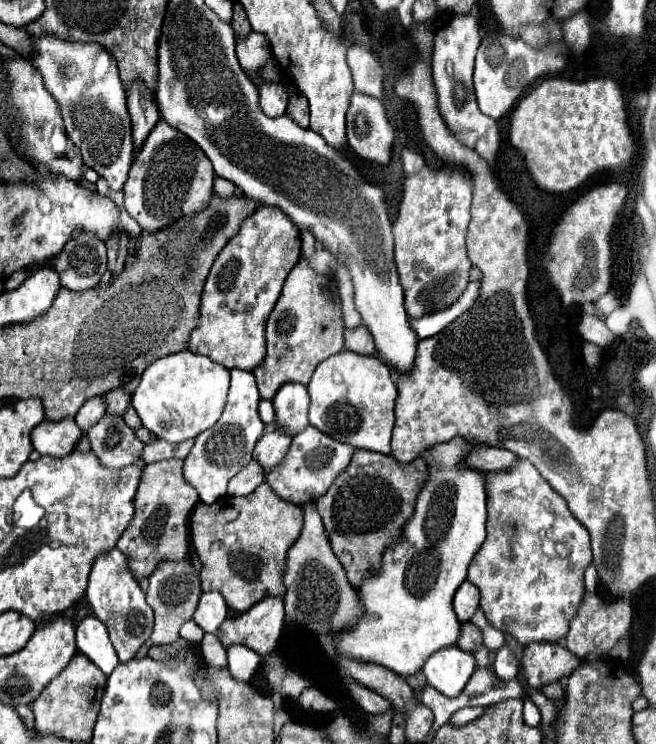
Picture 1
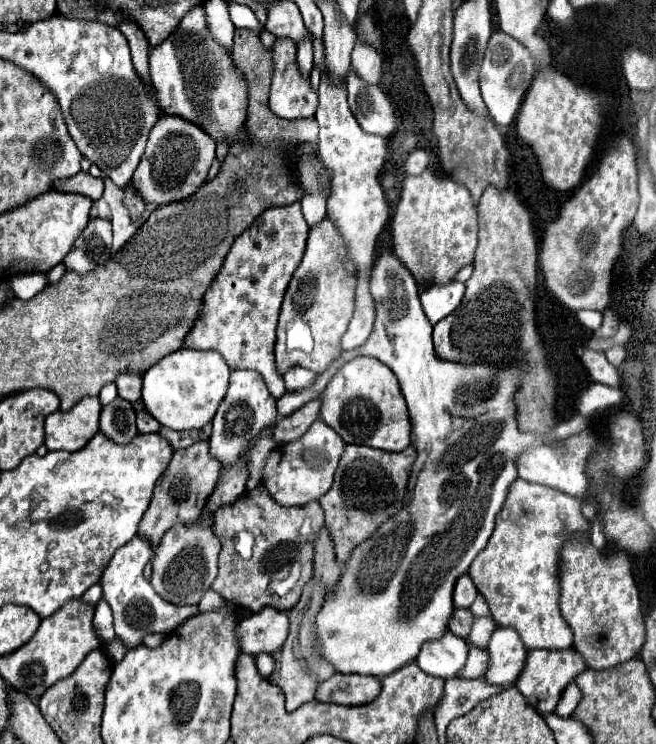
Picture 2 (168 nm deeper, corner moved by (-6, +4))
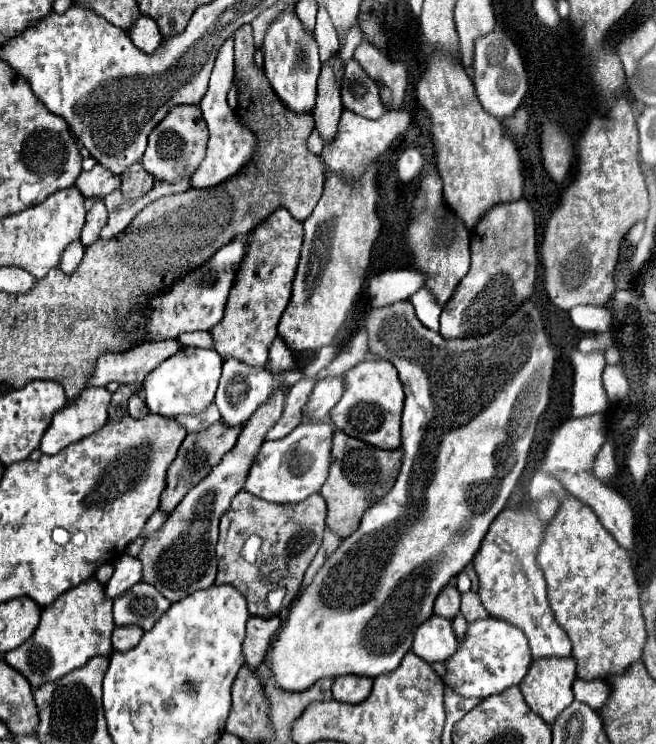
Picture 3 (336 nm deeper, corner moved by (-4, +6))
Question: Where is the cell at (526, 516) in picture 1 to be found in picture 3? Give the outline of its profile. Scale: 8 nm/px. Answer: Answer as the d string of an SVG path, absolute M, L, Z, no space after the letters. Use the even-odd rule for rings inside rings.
M523 503L521 507L503 509L491 523L479 553L475 555L475 571L479 575L479 599L491 617L503 619L519 627L531 645L533 659L545 657L569 657L571 641L563 627L555 623L553 611L547 601L547 585L539 565L535 563L535 551L539 539L543 539L543 527L537 519L537 503Z

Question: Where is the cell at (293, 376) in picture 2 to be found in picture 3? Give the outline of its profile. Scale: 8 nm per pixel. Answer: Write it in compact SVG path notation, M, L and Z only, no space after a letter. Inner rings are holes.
M277 337L277 339L271 343L269 361L271 361L271 371L273 371L273 373L287 371L287 369L293 369L293 367L295 367L293 355L291 355L289 347L285 345L285 341L283 341L281 337Z

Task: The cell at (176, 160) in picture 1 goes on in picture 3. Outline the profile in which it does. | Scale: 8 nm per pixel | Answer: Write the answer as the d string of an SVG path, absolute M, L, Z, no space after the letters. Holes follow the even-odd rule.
M199 105L173 107L167 113L167 117L159 123L159 127L155 127L155 131L151 131L149 145L147 145L147 151L141 159L141 163L155 179L173 183L173 181L197 171L199 163L205 157L207 139L209 139L209 131L207 131L201 111L199 111Z

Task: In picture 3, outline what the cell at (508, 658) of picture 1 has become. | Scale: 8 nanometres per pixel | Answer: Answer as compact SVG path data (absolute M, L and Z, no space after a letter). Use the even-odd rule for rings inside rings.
M485 617L467 623L465 639L459 641L455 655L443 661L445 675L441 677L441 681L447 689L459 693L461 697L485 699L489 695L505 691L507 687L519 685L521 679L527 675L531 661L533 657L531 657L529 641L523 635L523 631L519 631L507 621Z

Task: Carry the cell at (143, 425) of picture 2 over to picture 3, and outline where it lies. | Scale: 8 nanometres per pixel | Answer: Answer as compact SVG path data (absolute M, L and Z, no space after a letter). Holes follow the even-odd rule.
M133 395L133 397L129 399L127 411L129 411L129 415L131 415L131 417L135 417L135 419L139 419L139 417L143 417L143 415L147 415L147 413L149 413L149 409L147 409L147 405L145 405L143 397L139 397L139 395Z

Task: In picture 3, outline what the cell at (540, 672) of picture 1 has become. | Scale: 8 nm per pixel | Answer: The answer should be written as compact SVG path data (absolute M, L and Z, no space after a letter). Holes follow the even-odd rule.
M567 657L567 659L537 659L531 665L531 671L527 673L527 679L523 679L523 683L519 683L521 693L527 701L527 705L539 715L543 717L543 721L547 721L549 725L555 723L555 719L559 717L559 713L569 707L573 703L573 691L571 685L577 679L575 675L575 659Z

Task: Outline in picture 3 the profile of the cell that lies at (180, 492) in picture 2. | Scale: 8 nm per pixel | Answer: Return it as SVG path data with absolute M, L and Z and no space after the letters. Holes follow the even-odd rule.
M217 421L217 423L213 423L211 427L207 427L201 433L187 435L187 439L183 441L183 445L179 447L179 453L177 453L175 463L169 467L169 473L167 473L167 489L163 491L163 499L161 499L159 509L171 513L173 507L179 505L179 501L187 495L187 491L193 489L201 479L205 479L207 473L213 469L213 465L217 465L221 461L221 457L235 447L241 429L243 429L243 425L229 427L223 421Z

